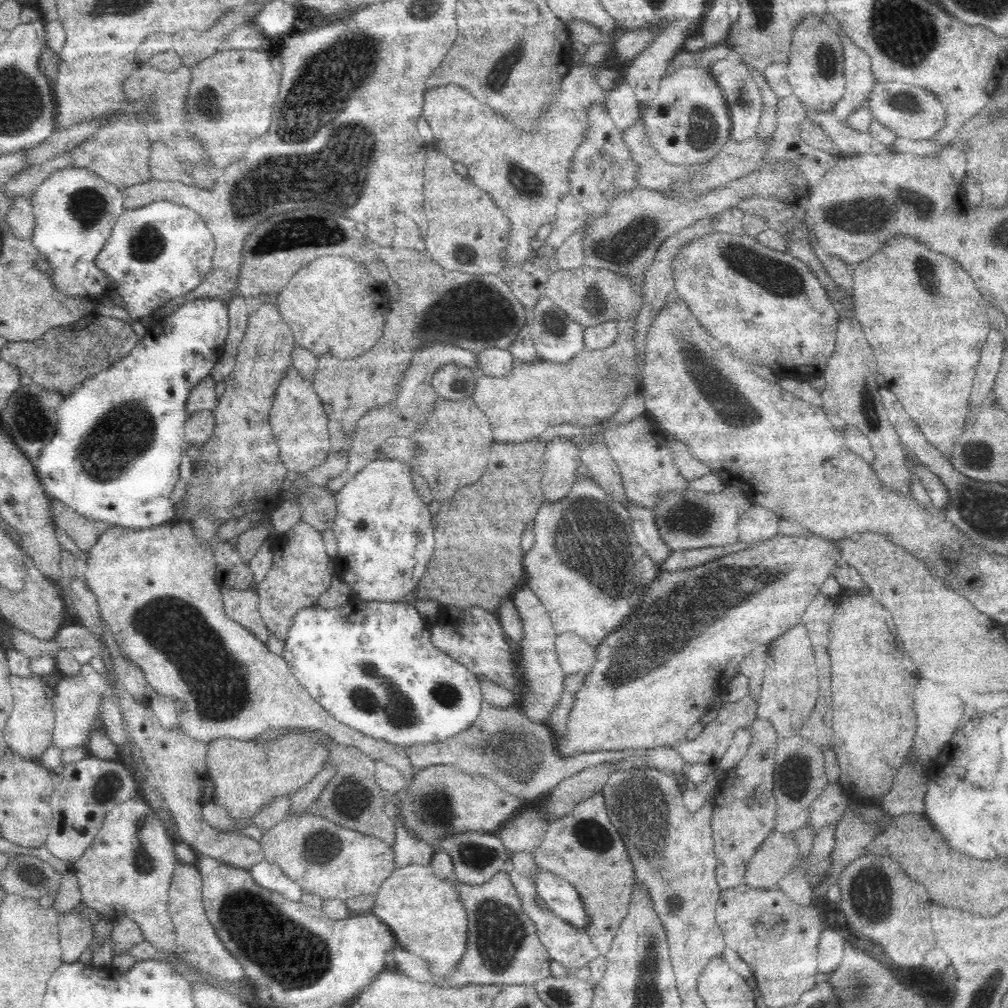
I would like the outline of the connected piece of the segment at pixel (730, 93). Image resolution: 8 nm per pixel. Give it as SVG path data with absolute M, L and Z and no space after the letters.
M731 56L713 62L710 70L711 75L722 91L727 109L729 110L732 123L730 138L736 141L744 141L754 138L757 126L760 124L762 104L764 102L762 102L762 91L758 88L758 81L754 71L750 72L745 62L737 58L734 60L734 58L734 56Z

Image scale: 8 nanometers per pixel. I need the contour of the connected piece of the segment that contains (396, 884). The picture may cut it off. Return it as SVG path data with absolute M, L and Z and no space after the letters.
M410 864L404 868L398 868L382 883L377 892L377 899L372 913L384 925L387 925L392 934L398 940L400 946L414 952L416 956L422 956L430 962L432 972L436 976L436 984L444 984L450 976L450 970L456 966L456 962L462 958L466 950L466 938L468 938L468 914L462 901L457 894L457 886L450 879L438 878L431 865Z

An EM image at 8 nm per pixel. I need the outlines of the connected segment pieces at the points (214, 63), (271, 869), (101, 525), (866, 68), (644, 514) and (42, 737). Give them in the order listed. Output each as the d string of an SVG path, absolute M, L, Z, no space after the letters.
M223 48L204 58L191 69L192 86L186 110L190 130L198 140L204 140L206 156L218 168L230 166L246 154L252 140L264 136L270 128L272 106L278 98L281 73L276 73L269 55L262 50Z
M264 859L262 862L254 864L252 868L249 868L249 871L252 873L252 879L256 881L258 886L283 894L294 902L301 900L304 892L300 884L288 877L288 874L284 873L282 867L276 863Z
M50 498L50 508L54 515L55 525L62 527L62 530L70 535L83 552L88 553L104 534L104 530L108 530L106 522L86 518L58 499Z
M840 24L836 28L836 34L840 34L844 42L846 94L831 112L836 120L844 123L853 112L869 100L876 82L870 66L870 55L864 52L864 49L858 48L850 38L846 38Z
M632 502L626 509L632 516L632 532L634 532L633 536L636 537L636 541L640 542L640 546L644 547L646 554L652 557L656 564L661 565L670 556L672 550L668 548L660 536L653 511L649 508L636 506Z
M11 674L10 684L14 695L14 710L7 720L4 729L4 738L8 740L11 749L25 759L39 760L42 753L51 746L51 736L55 725L53 709L52 685L42 683L32 676L16 676Z

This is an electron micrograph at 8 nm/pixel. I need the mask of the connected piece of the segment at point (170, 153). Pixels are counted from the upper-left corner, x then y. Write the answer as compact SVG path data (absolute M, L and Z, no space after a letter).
M159 138L152 143L150 150L151 178L159 181L182 182L195 186L194 178L184 170L184 165L174 156L174 150Z

